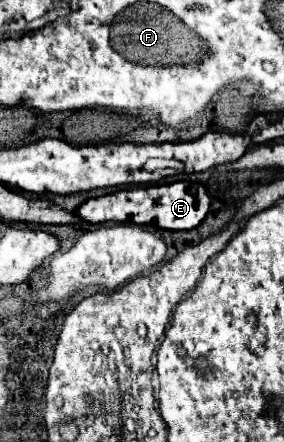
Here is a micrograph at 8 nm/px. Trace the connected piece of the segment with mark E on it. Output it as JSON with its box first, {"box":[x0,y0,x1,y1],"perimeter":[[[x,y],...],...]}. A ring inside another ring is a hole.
{"box":[74,180,210,230],"perimeter":[[[180,180],[174,184],[154,184],[134,190],[118,190],[100,198],[90,198],[82,202],[74,212],[80,220],[88,224],[102,222],[136,222],[154,224],[162,230],[192,230],[196,228],[210,210],[210,194],[198,182]]]}

